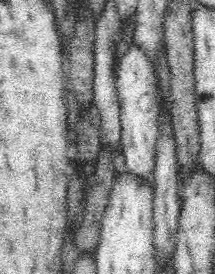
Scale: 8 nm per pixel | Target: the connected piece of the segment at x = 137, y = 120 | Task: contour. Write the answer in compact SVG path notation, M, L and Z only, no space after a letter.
M136 42L117 64L116 89L119 99L121 124L121 162L126 170L139 176L152 176L155 166L155 140L158 131L158 104L155 101L155 69L150 56Z

